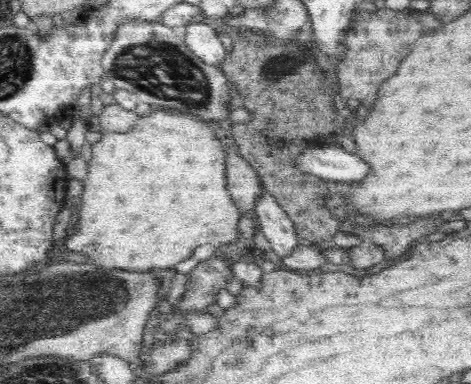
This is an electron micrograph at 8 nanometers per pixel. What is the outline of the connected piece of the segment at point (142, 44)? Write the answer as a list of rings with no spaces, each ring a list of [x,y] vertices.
[[[124,21],[118,25],[112,43],[101,59],[103,79],[114,83],[149,103],[151,107],[192,115],[208,123],[218,124],[229,118],[229,81],[225,73],[194,55],[183,34],[166,27],[161,21]]]

